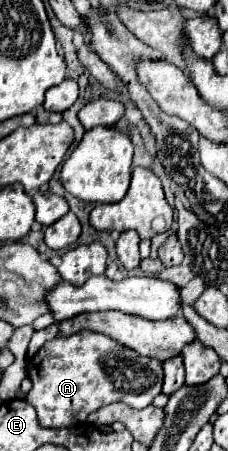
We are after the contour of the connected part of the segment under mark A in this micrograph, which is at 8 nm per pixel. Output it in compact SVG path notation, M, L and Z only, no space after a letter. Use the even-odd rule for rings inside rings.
M81 330L77 334L57 336L43 344L39 356L31 358L27 376L33 380L33 388L27 394L27 402L35 406L39 424L43 428L67 428L85 422L85 418L101 406L113 402L125 402L131 408L145 408L161 392L163 366L159 360L137 360L131 348L121 346L111 336ZM39 368L39 370L37 370Z

